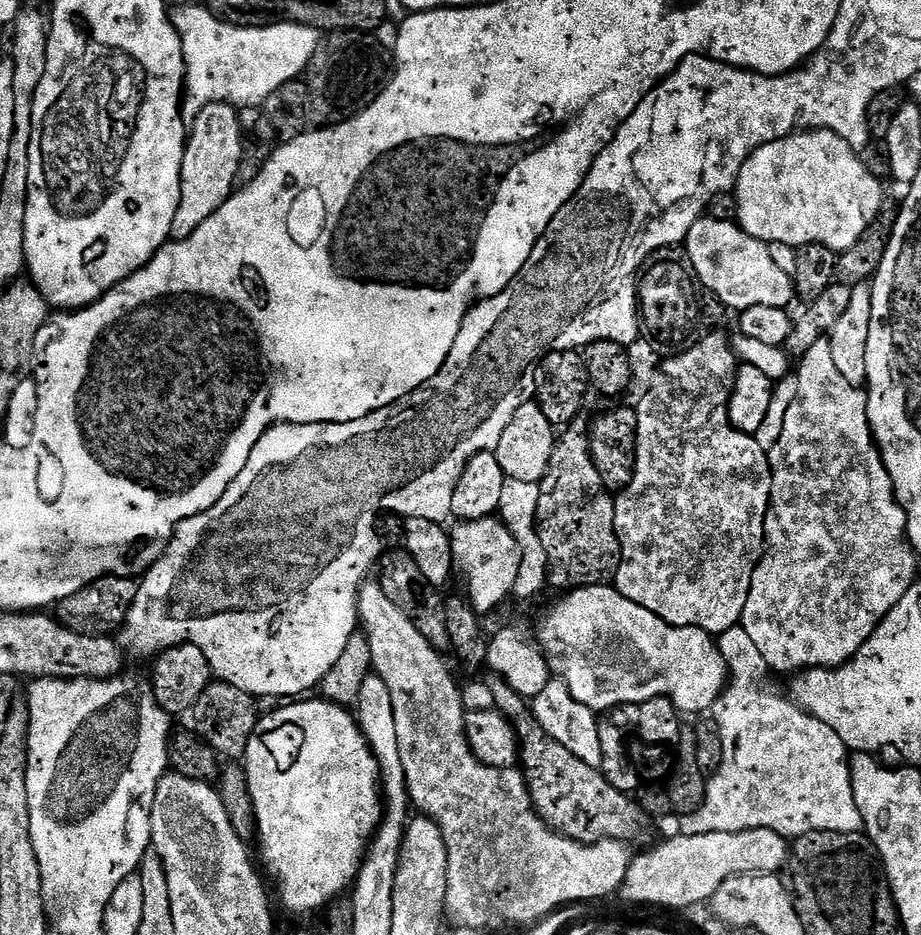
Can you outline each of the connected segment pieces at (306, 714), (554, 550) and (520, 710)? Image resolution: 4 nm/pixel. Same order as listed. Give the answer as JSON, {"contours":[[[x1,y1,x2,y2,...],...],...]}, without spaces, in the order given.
{"contours":[[[304,698,299,702,288,702,285,708,280,708,277,712,272,712,267,716,267,714,261,715,259,722,256,723,256,729,254,734,250,734,250,742,246,746,246,754,242,761,242,767,246,778,248,779,248,793,252,799,252,806,250,809,251,815,256,815,256,832,260,835,260,856,264,859,264,864,268,867,268,872,270,875,276,879,276,884,280,887,280,900,289,908,292,912,312,912,317,908,317,910,323,909,325,905,329,902,337,899,341,894,347,893,349,889,353,887,355,878,360,872,360,863,364,861,365,851,379,825,380,817,382,815,382,785,380,782,380,767,376,761,376,755,372,752,366,738,364,737,363,732,360,731,360,725,353,713,349,711,347,707,341,706,339,704,332,703,331,700,326,700,323,698,317,698,317,700,308,700,312,698]],[[572,422,567,425,557,435,556,445,554,446,554,452,550,454,550,468,546,470,546,474,540,479,538,485,540,493,538,494,538,502,534,505,534,527,538,538,540,539,540,545,542,550,546,550,546,558,548,559,548,584,551,587,564,588,560,590,571,590,573,588,586,588,589,584,602,584,607,585,609,581,615,577,618,566,620,565,620,539,616,536,616,502,613,493,608,491,608,487,602,482,602,478,594,470,588,470,588,472,559,472,558,468,588,468,593,467,592,463,592,447,588,441,589,433,580,425,580,422]],[[493,679,491,686,495,711,514,721,518,764,528,784,532,806,550,828,579,844,597,844,603,840,633,842,647,830,650,817,629,793,610,786,599,768,586,766,586,762,566,750,562,742,548,736,532,715,525,697,518,695,504,680]]]}

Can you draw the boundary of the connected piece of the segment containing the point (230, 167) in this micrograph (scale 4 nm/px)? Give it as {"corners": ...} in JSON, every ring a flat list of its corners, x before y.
{"corners":[[207,104,191,123,184,145,182,170,180,171,180,201,178,202,178,214,174,214,172,240,185,240,190,234,194,234,194,230,198,230,198,226,202,226,202,222,206,222,210,214,217,212,232,197,237,187,238,166,246,151,244,132,240,129,240,120,236,117,236,112,237,109,230,104]]}

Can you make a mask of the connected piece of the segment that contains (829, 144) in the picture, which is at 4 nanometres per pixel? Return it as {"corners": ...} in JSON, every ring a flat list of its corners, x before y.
{"corners":[[823,130,793,132,786,138,763,144,749,154,736,179,735,219,747,236,758,238,766,245,782,242,797,249,807,244,821,244,834,253,844,252,877,223,876,215,884,204,884,192,875,174,860,159,841,136]]}

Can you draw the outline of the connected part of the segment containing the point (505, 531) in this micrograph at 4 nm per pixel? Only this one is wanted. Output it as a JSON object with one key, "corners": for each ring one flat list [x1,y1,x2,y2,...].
{"corners":[[499,518,462,520,453,525,450,528,452,559,459,575,460,572,464,575,464,584,468,587,467,599,477,613,492,612,516,590,520,565,520,547,516,536]]}

